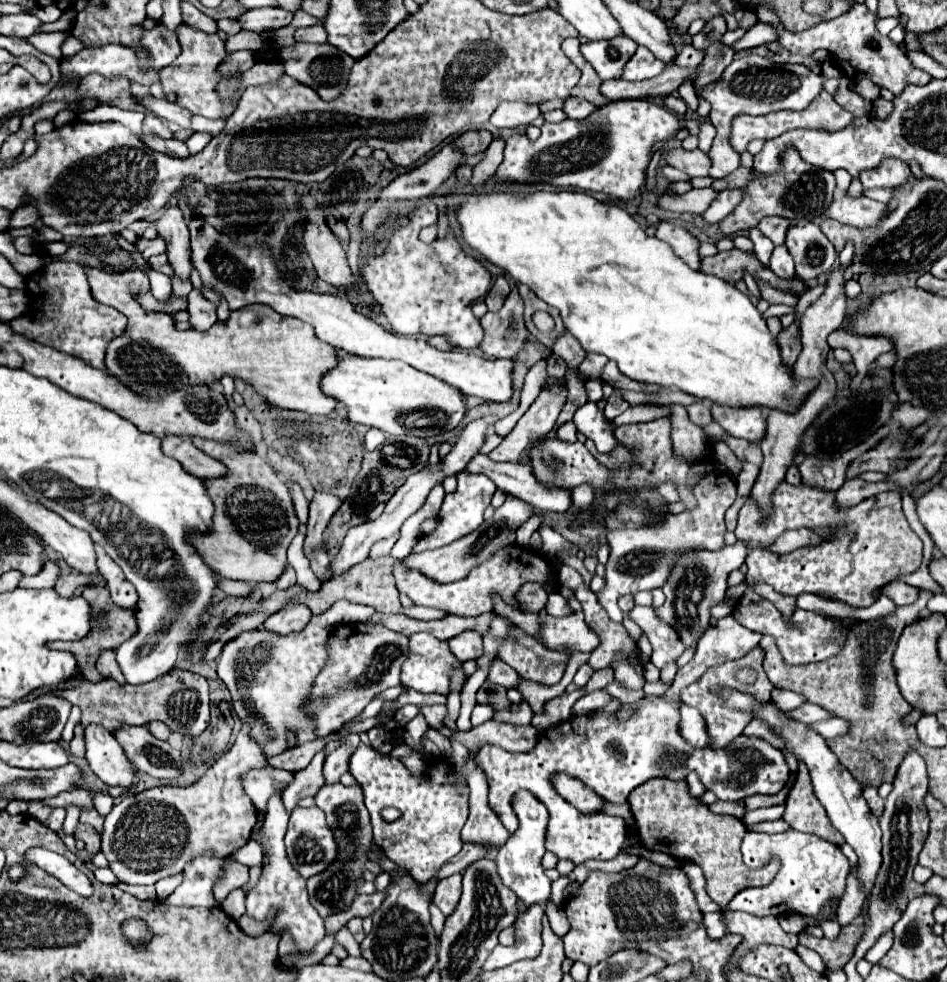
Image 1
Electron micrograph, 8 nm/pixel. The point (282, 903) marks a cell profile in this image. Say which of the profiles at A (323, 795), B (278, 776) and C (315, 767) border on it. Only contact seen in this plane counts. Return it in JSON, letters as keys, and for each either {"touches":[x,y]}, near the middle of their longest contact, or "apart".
{"A":{"touches":[314,908]},"B":{"touches":[269,801]},"C":{"touches":[283,805]}}

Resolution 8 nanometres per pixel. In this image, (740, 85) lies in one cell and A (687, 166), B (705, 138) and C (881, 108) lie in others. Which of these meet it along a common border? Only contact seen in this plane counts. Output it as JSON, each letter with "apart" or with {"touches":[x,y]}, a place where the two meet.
{"A":{"touches":[711,163]},"B":{"touches":[714,136]},"C":"apart"}

